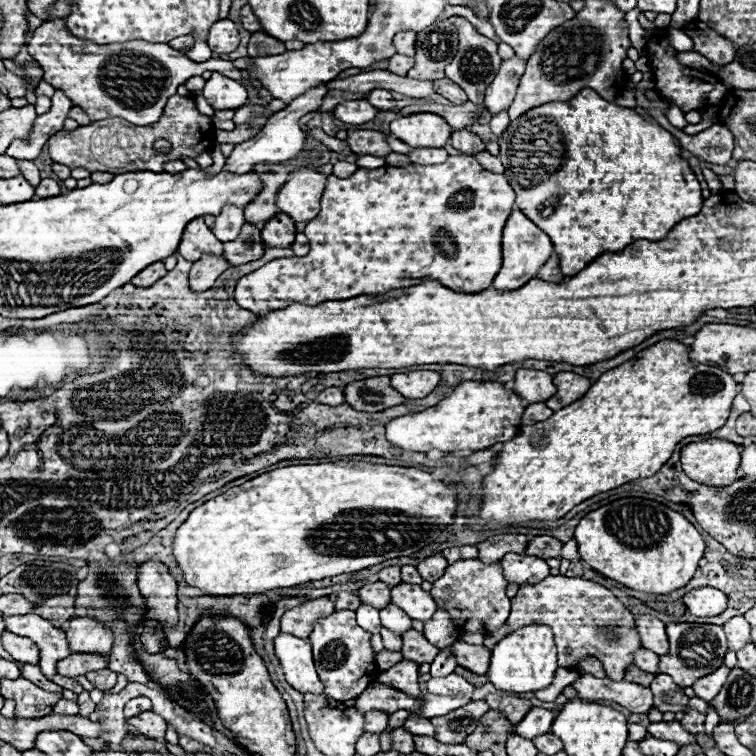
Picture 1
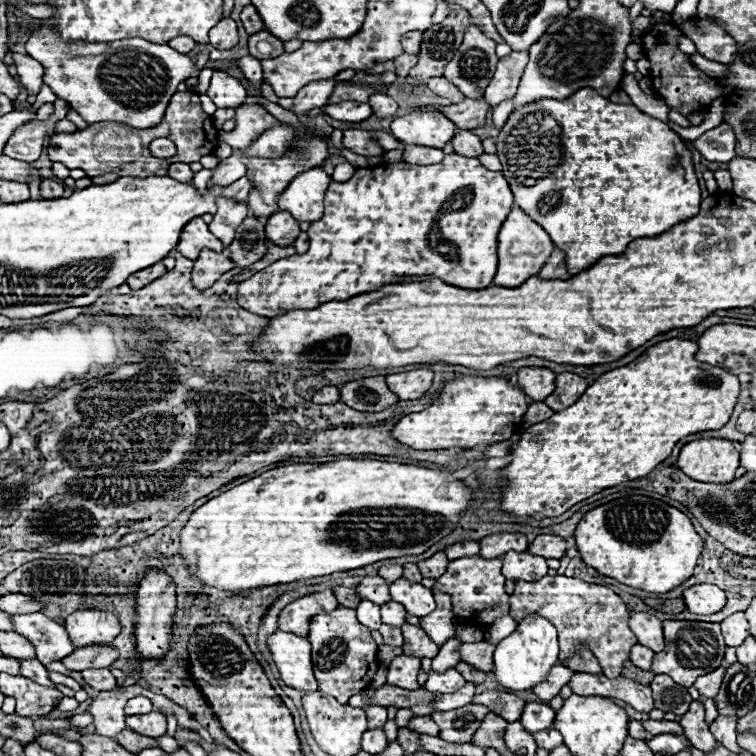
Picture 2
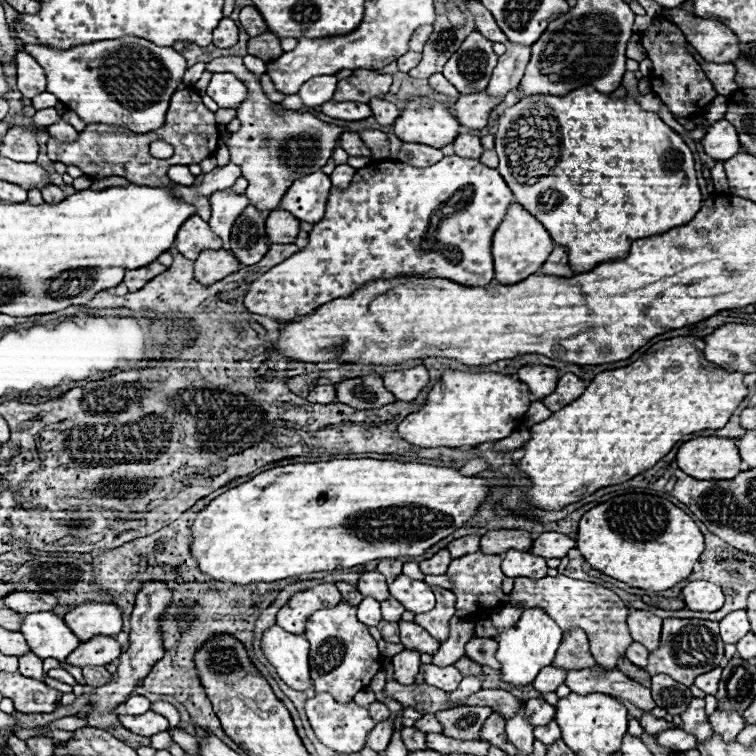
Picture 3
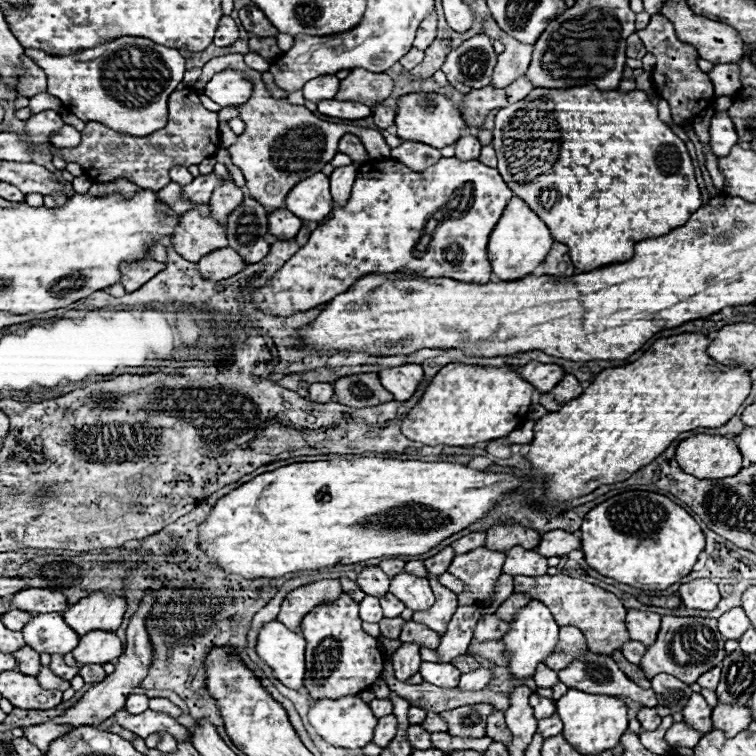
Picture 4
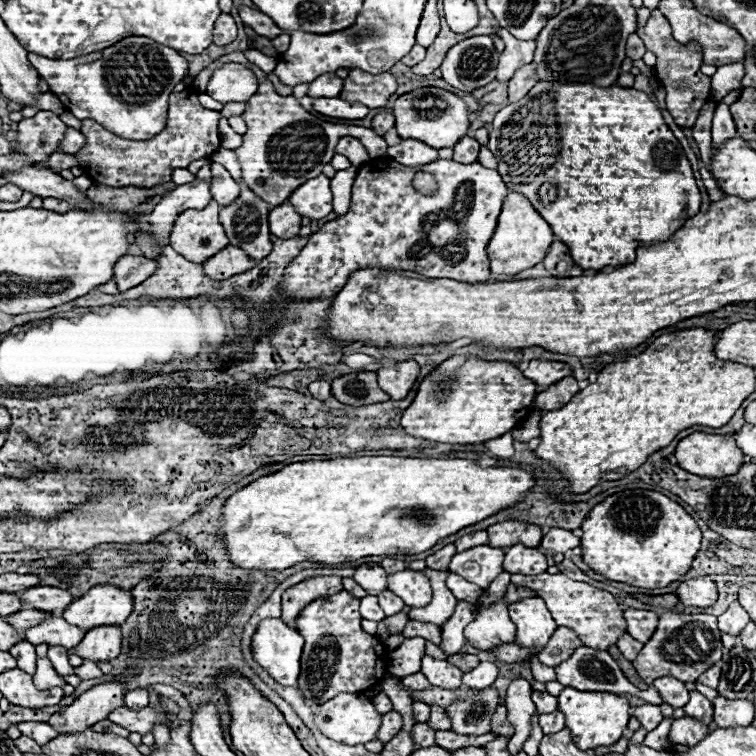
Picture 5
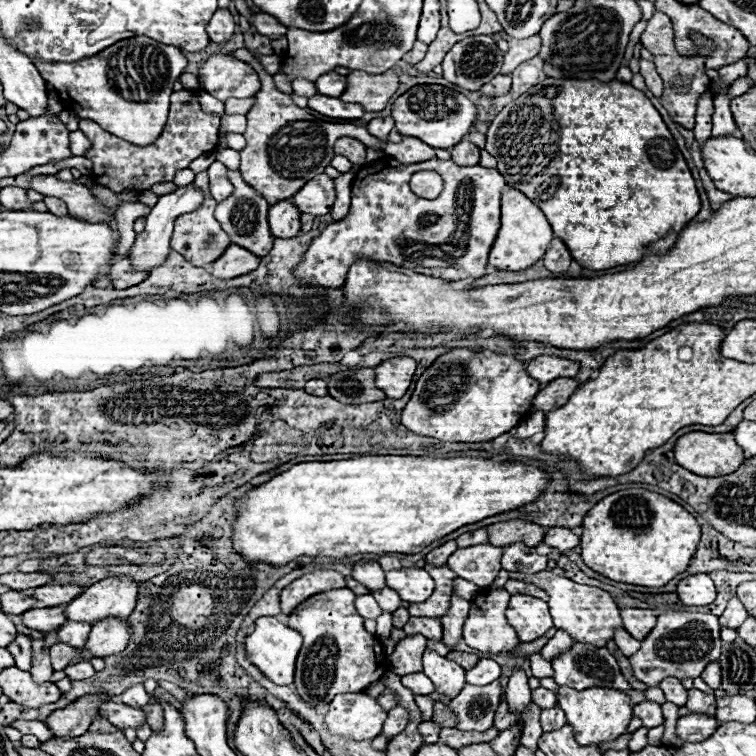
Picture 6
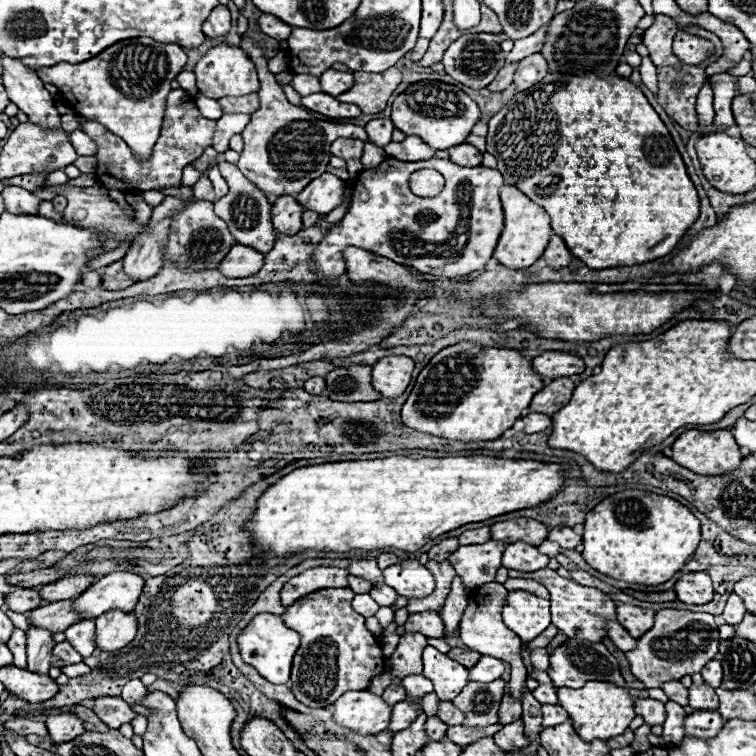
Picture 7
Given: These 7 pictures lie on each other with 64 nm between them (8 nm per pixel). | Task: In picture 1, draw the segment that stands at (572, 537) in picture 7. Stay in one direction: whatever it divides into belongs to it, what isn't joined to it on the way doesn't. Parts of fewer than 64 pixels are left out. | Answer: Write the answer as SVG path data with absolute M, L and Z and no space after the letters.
M534 536L526 546L526 554L538 556L544 560L546 558L560 558L560 548L562 548L562 542L552 536Z

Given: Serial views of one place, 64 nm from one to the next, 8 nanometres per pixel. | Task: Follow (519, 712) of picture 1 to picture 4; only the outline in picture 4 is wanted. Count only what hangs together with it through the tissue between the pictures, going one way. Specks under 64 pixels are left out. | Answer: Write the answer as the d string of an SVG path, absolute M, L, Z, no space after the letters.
M388 678L386 680L390 690L396 692L398 696L406 698L412 706L418 706L426 712L444 712L450 708L456 708L464 705L474 704L492 704L496 710L506 712L506 706L510 706L510 696L502 694L502 692L494 692L489 688L479 691L462 691L462 690L444 690L444 688L436 688L432 684L406 684L406 682L398 682L396 678Z

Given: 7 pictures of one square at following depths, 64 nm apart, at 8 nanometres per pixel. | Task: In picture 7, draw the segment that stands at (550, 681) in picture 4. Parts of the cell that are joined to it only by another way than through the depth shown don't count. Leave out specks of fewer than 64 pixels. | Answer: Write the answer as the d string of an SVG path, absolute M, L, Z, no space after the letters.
M539 648L531 651L531 662L534 666L534 670L546 670L549 669L549 654L545 648Z

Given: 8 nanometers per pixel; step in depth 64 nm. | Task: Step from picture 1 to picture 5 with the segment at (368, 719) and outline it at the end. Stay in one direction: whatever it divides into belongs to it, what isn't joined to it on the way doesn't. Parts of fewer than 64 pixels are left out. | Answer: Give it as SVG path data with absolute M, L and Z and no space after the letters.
M384 692L376 694L376 696L372 698L372 704L376 706L376 710L378 710L380 714L386 714L386 712L392 710L392 702L390 702L390 698L388 698Z

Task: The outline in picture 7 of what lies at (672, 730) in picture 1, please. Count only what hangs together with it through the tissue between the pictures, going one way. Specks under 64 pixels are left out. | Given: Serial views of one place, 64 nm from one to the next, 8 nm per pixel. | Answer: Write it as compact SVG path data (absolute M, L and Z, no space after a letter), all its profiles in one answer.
M644 698L644 700L636 700L636 706L634 706L636 714L644 718L644 722L648 726L656 726L656 724L664 724L664 704L658 702L658 700L652 700L652 698Z

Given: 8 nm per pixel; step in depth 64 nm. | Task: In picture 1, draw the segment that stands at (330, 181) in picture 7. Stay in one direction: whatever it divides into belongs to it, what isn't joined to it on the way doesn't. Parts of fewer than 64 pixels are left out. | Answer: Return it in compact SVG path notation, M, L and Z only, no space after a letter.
M296 168L278 190L276 206L294 222L308 222L320 212L320 194L324 184L324 174L310 168Z

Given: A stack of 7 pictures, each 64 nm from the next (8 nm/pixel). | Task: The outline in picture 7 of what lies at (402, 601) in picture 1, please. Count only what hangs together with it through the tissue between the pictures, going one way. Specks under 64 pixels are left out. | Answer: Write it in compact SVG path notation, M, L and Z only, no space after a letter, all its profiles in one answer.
M402 560L386 568L384 582L404 598L426 598L434 590L434 576L418 560Z

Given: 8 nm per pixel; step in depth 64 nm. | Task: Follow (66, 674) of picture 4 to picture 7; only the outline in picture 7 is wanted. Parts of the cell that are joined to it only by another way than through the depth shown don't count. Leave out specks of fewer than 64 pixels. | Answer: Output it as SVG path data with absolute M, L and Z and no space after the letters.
M60 642L60 644L54 646L52 666L62 668L62 666L68 666L68 664L76 664L76 662L82 662L82 656L68 642Z

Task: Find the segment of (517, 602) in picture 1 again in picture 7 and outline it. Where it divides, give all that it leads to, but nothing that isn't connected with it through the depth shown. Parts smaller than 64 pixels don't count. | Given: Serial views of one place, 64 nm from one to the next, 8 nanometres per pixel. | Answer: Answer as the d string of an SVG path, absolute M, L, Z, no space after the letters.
M544 568L538 572L518 572L518 570L508 570L510 578L528 578L528 580L536 580L540 584L544 584L550 592L550 612L551 622L564 632L568 638L580 638L580 640L590 640L590 642L602 642L604 636L608 636L606 632L606 622L608 620L616 620L616 604L610 600L608 594L604 594L602 590L590 588L590 586L582 586L572 580L566 580L562 576L556 574L556 570Z

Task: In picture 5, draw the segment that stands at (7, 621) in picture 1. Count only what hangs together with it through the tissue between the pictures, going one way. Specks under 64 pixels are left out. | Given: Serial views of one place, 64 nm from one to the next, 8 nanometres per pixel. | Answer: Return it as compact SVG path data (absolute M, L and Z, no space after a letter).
M52 614L52 616L44 618L40 624L28 628L24 632L24 638L34 646L48 644L48 646L64 646L64 648L72 650L84 638L84 630L80 630L80 628L64 622L64 618Z

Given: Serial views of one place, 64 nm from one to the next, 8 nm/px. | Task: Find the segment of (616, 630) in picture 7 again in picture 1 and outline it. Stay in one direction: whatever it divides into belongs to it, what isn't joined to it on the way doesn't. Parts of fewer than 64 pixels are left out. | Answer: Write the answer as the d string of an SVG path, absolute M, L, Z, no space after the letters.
M640 648L634 656L634 664L642 670L642 672L650 672L650 674L658 674L658 664L660 664L660 656L652 654L652 650L644 650Z

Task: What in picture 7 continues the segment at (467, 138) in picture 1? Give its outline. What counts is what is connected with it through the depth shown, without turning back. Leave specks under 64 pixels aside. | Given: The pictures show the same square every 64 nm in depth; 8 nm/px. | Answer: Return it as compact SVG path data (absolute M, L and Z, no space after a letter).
M458 144L448 150L450 160L460 164L460 166L476 166L482 162L482 154L472 146L472 144Z

